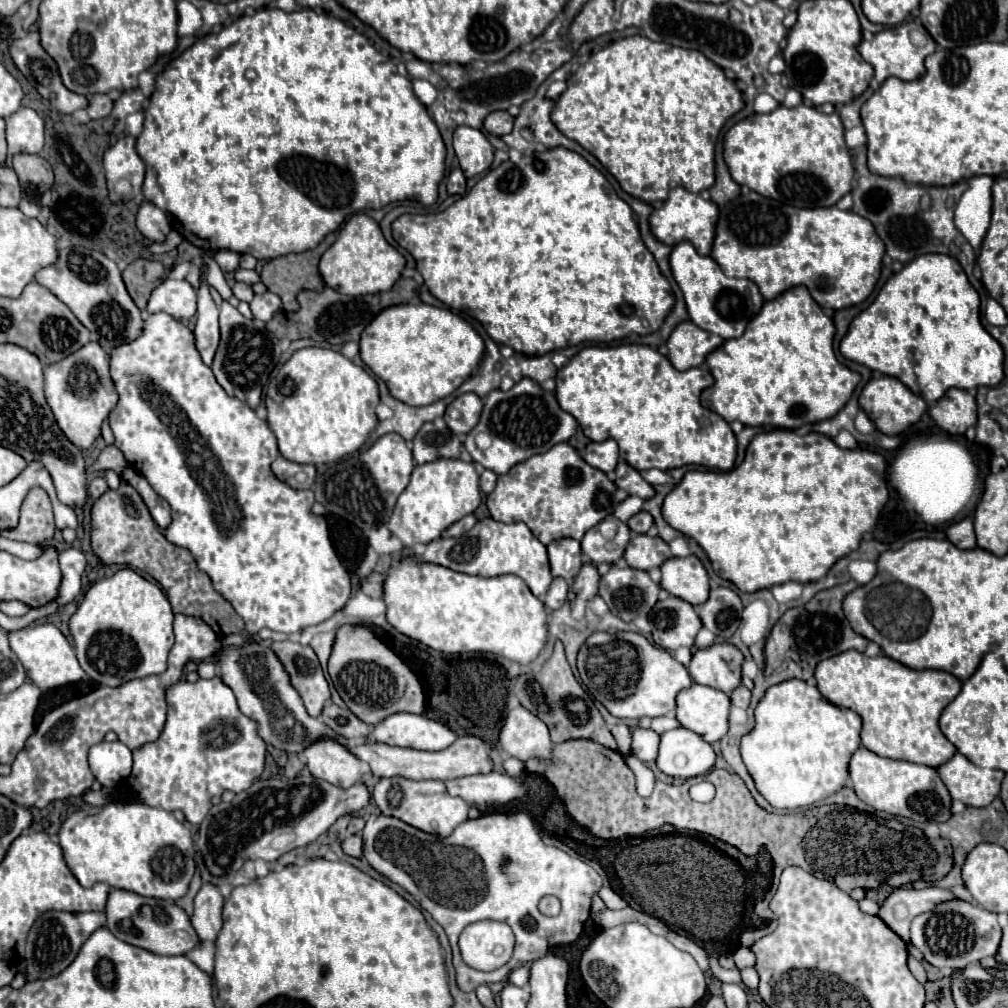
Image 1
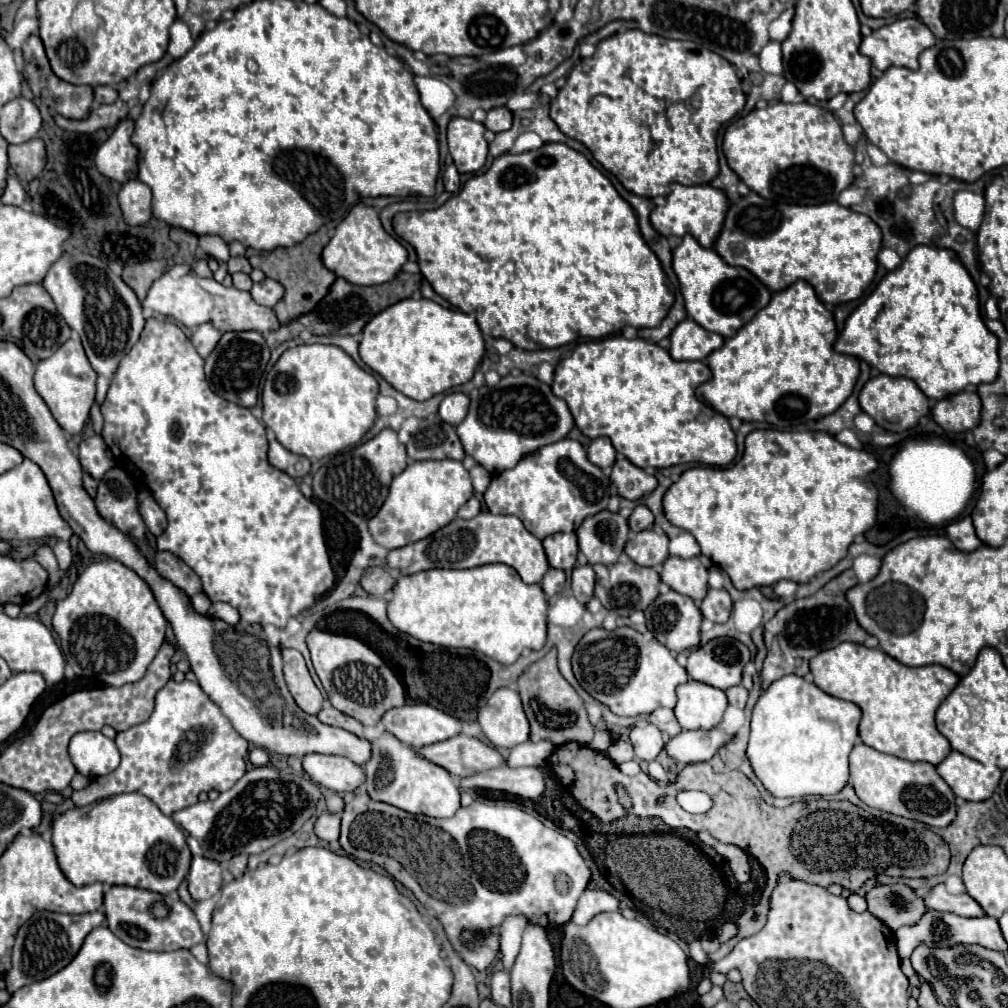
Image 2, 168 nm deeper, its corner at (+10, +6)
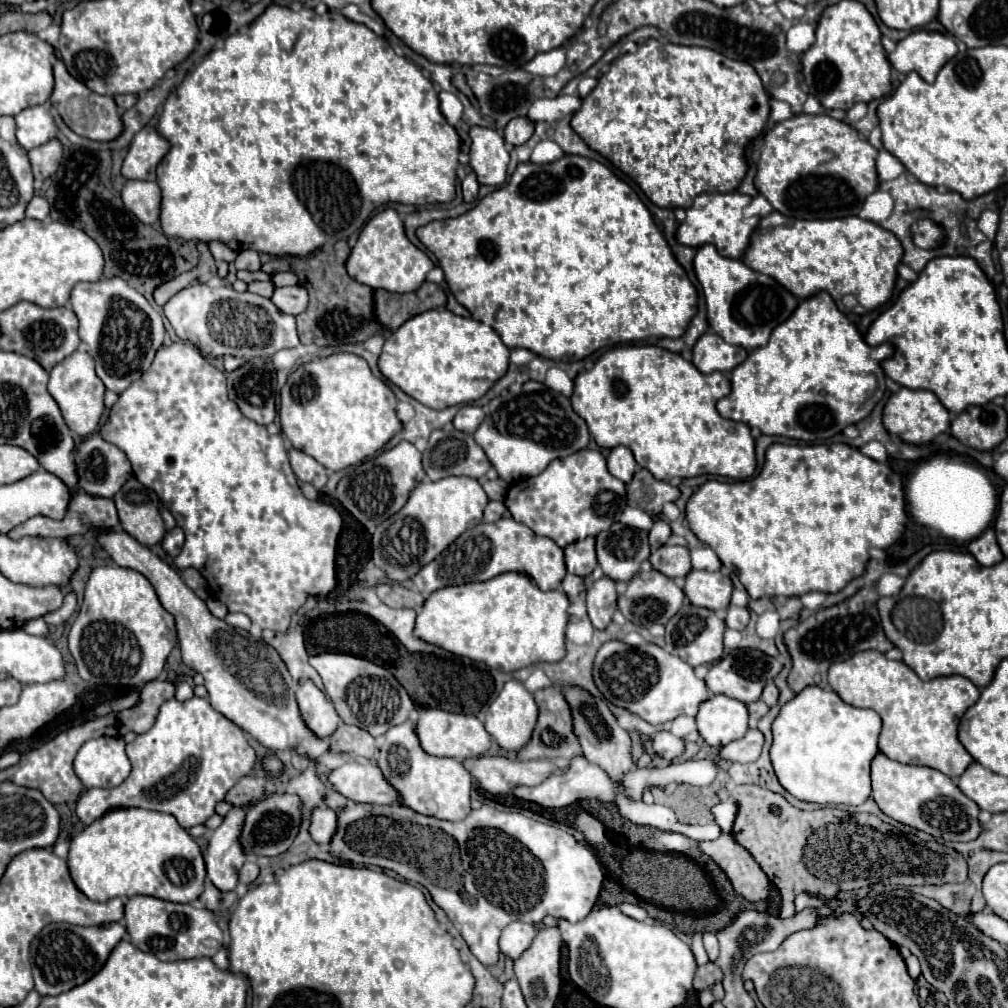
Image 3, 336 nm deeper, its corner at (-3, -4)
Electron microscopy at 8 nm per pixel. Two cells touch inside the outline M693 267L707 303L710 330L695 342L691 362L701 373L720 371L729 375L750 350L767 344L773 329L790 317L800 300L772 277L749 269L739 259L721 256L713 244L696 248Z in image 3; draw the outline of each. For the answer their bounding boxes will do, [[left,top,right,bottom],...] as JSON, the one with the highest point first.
[[693,244,800,351],[691,330,749,375]]

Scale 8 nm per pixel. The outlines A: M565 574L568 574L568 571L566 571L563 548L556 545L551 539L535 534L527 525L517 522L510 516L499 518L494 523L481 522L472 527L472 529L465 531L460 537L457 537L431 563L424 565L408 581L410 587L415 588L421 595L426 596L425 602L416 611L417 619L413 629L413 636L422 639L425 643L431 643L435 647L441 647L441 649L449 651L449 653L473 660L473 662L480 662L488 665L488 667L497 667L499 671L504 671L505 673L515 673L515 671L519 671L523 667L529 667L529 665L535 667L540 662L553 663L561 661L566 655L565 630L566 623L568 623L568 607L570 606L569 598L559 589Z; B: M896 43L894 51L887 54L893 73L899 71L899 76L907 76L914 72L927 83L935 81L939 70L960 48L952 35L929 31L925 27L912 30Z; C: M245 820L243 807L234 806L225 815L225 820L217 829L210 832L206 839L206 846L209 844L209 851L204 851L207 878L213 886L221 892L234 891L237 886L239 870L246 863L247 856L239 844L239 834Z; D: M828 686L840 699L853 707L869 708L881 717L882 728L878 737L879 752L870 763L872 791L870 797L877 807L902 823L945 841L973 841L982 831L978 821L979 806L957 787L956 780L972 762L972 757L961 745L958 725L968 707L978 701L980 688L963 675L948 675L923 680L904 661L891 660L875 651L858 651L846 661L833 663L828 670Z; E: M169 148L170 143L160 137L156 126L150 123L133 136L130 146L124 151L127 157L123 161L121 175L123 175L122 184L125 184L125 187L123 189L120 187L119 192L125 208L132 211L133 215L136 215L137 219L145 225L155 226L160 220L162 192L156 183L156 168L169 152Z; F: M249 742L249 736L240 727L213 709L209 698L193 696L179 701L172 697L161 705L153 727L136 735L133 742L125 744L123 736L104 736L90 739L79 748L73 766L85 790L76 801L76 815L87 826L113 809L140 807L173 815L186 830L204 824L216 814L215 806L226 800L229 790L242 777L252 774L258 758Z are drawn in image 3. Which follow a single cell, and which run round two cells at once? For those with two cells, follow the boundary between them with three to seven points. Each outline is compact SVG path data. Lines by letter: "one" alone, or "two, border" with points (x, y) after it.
A: two, border (558, 589), (543, 591), (526, 574), (510, 571), (486, 580), (442, 586), (426, 596)
B: one
C: one
D: two, border (879, 752), (898, 762), (936, 768), (955, 780)
E: two, border (123, 181), (126, 179), (148, 179), (155, 182)
F: two, border (126, 744), (125, 754), (131, 768), (129, 774), (116, 786), (85, 789)

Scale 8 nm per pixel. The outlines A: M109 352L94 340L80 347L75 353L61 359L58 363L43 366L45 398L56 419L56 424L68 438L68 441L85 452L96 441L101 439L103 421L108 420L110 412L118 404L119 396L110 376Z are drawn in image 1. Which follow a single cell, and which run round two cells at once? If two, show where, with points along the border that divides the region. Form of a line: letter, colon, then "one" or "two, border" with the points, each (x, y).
A: one

